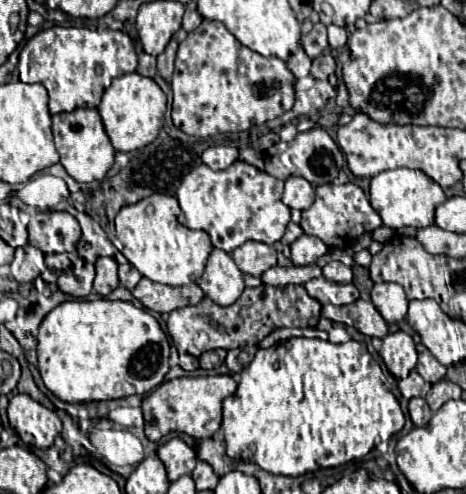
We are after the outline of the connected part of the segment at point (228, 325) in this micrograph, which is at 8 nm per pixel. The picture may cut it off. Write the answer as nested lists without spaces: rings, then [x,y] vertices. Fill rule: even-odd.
[[[260,284],[258,288],[246,288],[242,292],[242,296],[226,308],[214,304],[210,298],[204,298],[196,306],[172,310],[166,324],[168,324],[168,334],[180,354],[200,356],[202,350],[216,350],[216,348],[230,350],[230,348],[242,348],[248,344],[256,346],[276,328],[316,326],[320,320],[320,312],[322,312],[320,302],[310,298],[304,286],[294,286],[294,284],[266,286],[266,284]],[[198,332],[206,332],[210,338],[210,342],[202,350],[196,348],[192,342]]]

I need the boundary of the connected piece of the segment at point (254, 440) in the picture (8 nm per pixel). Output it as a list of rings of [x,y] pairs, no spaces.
[[[290,338],[286,342],[280,342],[272,348],[258,348],[254,360],[240,372],[242,380],[238,384],[238,390],[234,396],[228,396],[222,404],[224,410],[224,420],[222,420],[222,430],[224,430],[224,442],[226,442],[226,454],[230,458],[242,458],[242,460],[252,460],[258,464],[262,470],[270,474],[282,474],[282,476],[302,476],[306,472],[314,472],[320,466],[322,468],[332,468],[340,466],[348,460],[360,460],[364,458],[378,442],[389,441],[392,434],[400,432],[405,425],[405,416],[400,410],[400,404],[394,394],[385,386],[381,379],[384,379],[382,370],[378,362],[366,352],[364,346],[360,346],[356,340],[350,340],[346,344],[332,344],[320,338]]]

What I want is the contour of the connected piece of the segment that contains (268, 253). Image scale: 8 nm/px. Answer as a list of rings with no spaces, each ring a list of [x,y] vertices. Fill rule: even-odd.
[[[244,242],[232,252],[234,262],[244,274],[260,276],[264,270],[276,266],[276,250],[262,242]]]

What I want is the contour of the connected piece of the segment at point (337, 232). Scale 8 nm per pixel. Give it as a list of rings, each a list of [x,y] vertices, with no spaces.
[[[352,182],[342,186],[336,184],[318,186],[314,204],[308,210],[302,210],[302,220],[300,220],[300,228],[304,230],[304,234],[320,238],[328,248],[352,246],[358,236],[362,236],[364,232],[372,232],[378,226],[382,226],[382,218],[370,206],[364,190]]]

